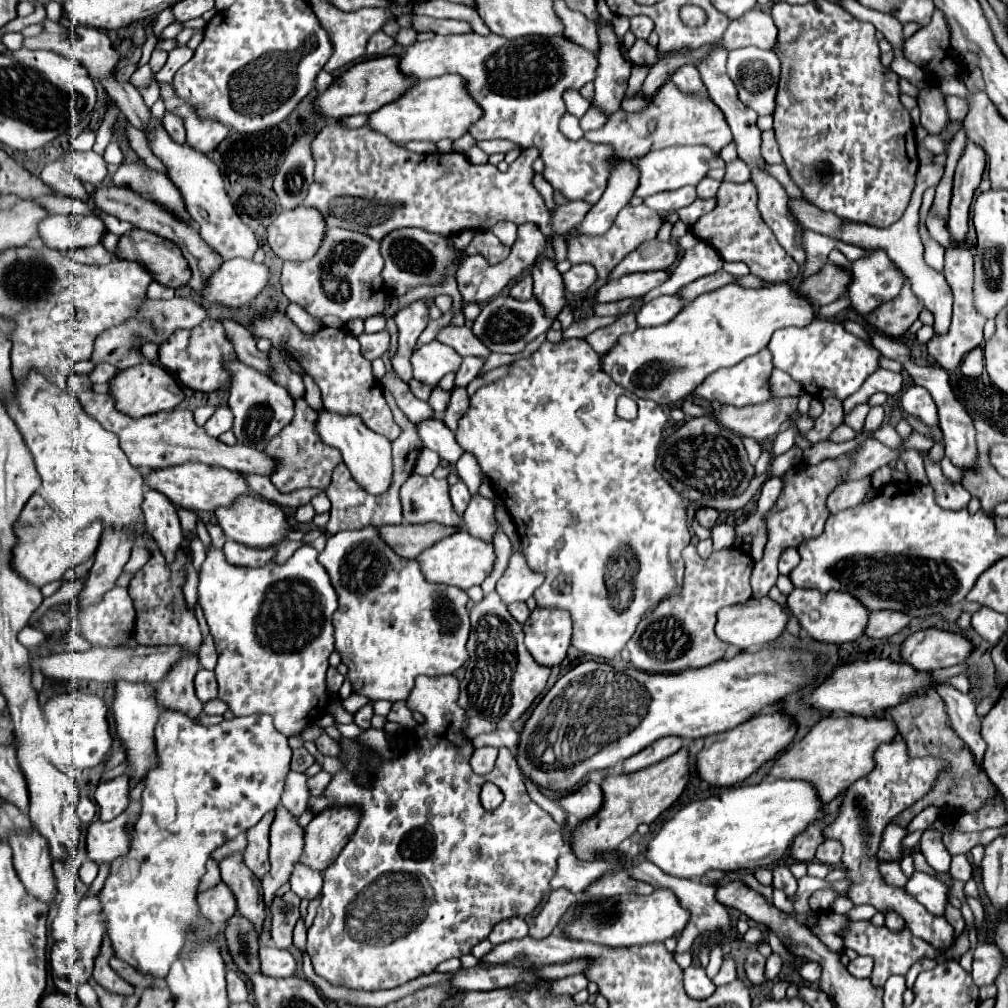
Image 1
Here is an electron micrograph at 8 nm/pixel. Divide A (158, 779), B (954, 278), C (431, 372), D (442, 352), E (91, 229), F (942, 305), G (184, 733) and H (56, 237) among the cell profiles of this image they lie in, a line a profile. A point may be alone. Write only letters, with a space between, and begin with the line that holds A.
A G
B
C D
E H
F

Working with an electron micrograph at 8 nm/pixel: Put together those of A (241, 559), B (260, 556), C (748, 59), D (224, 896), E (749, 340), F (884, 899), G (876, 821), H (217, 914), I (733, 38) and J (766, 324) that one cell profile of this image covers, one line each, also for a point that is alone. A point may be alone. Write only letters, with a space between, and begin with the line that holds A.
A B
C
D H
E J
F G
I

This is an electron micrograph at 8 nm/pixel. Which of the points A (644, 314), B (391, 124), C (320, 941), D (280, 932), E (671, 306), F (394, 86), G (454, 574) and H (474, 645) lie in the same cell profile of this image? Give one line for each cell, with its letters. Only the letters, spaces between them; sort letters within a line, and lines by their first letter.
A E
B
C
D
F
G
H

